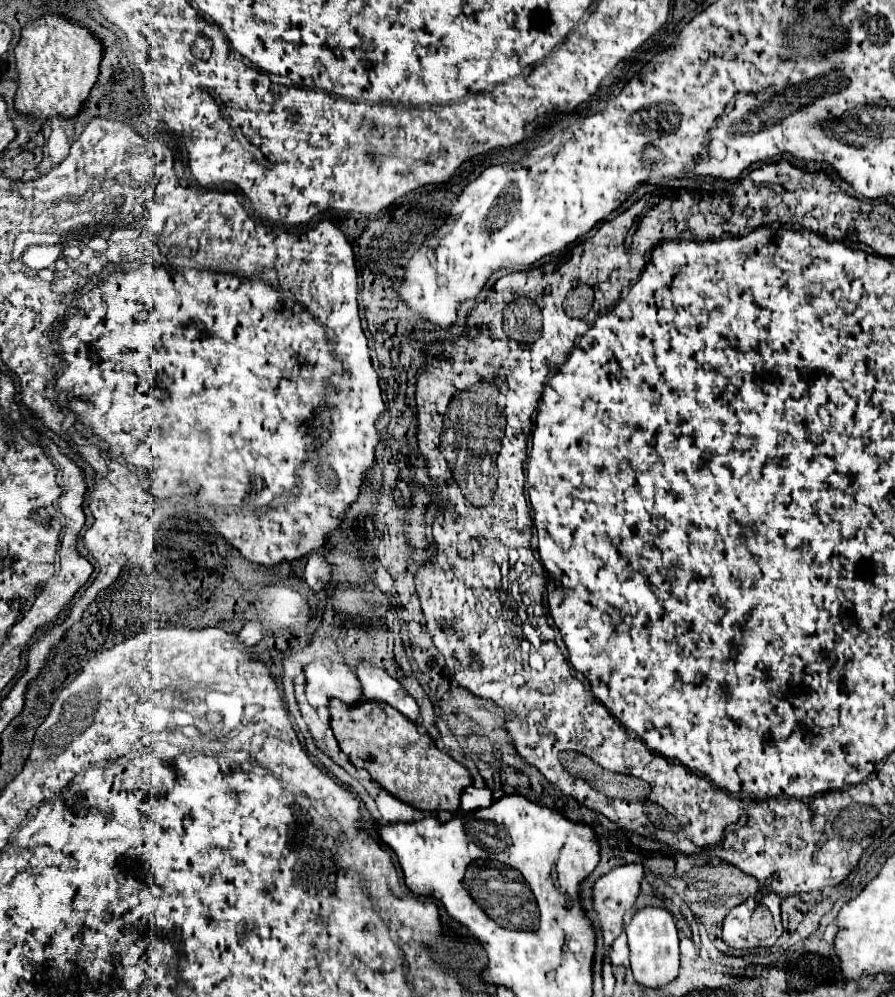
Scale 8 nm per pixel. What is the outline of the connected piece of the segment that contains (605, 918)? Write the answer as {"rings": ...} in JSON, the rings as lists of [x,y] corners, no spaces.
{"rings":[[[630,863],[612,869],[594,885],[594,907],[602,925],[606,951],[610,949],[612,941],[622,933],[622,917],[628,909],[634,907],[640,893],[642,877],[644,867]]]}

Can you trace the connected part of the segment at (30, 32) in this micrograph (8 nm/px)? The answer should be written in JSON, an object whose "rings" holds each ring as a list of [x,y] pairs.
{"rings":[[[48,15],[22,29],[20,43],[14,51],[18,67],[18,91],[14,97],[16,111],[38,119],[38,123],[52,117],[76,117],[100,73],[102,45],[92,31],[66,17]]]}

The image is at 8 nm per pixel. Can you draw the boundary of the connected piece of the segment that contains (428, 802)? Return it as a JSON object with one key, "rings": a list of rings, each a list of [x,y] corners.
{"rings":[[[330,701],[330,715],[330,725],[340,749],[350,757],[356,769],[366,769],[390,795],[428,813],[458,811],[462,791],[472,785],[468,769],[440,751],[430,735],[418,733],[416,725],[398,709],[374,701],[360,701],[350,707],[340,701]]]}

